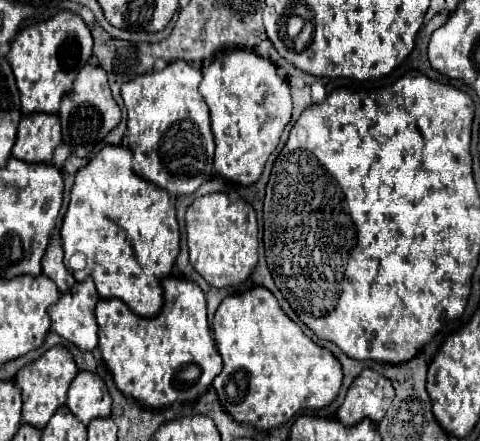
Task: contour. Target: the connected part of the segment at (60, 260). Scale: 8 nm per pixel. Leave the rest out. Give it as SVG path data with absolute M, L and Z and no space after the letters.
M50 244L42 258L42 272L56 282L60 292L68 292L74 286L74 276L64 266L64 250L58 244Z

